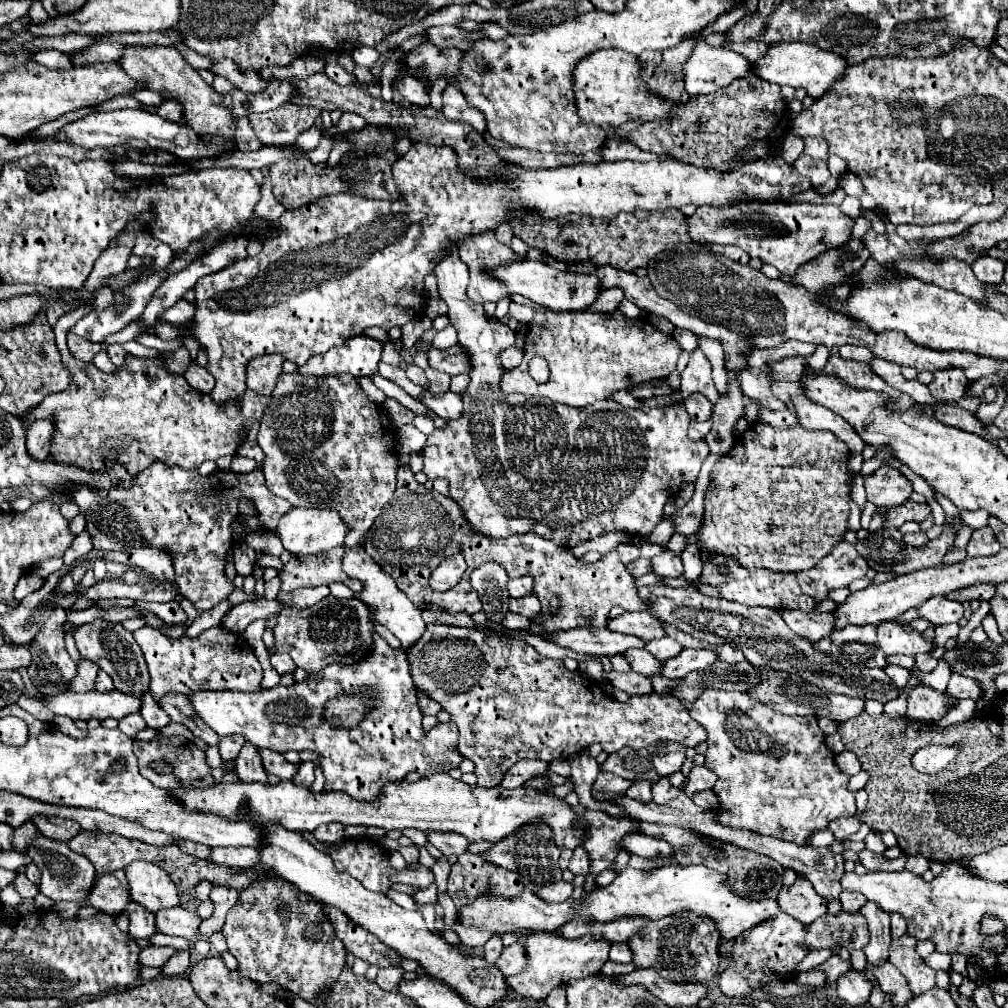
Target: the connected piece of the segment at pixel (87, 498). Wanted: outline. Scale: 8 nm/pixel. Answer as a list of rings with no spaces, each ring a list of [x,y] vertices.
[[[154,462],[154,466],[148,466],[134,478],[130,490],[90,490],[78,486],[72,494],[72,500],[86,516],[86,530],[92,536],[94,548],[126,548],[142,540],[144,546],[172,554],[180,594],[184,594],[198,612],[212,608],[212,604],[226,600],[234,592],[234,584],[226,578],[226,556],[232,546],[232,522],[238,518],[236,504],[240,498],[254,500],[260,524],[266,526],[266,530],[276,530],[282,514],[292,508],[290,502],[268,492],[260,468],[248,474],[218,470],[212,476],[200,476],[196,470]]]

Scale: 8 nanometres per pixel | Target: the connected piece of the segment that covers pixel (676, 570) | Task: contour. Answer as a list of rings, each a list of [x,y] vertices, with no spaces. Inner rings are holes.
[[[662,546],[662,554],[652,558],[652,566],[654,566],[654,574],[658,576],[682,576],[682,560],[680,556],[674,556],[672,550],[668,550],[666,546]]]

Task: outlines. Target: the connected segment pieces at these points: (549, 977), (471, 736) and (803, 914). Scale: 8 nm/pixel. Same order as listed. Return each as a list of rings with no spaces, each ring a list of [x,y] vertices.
[[[534,932],[526,936],[524,942],[526,948],[526,970],[522,974],[516,974],[512,978],[508,978],[508,986],[518,994],[518,996],[526,996],[538,1002],[544,1002],[548,992],[552,988],[556,988],[558,984],[568,984],[570,980],[576,978],[588,978],[600,972],[602,964],[608,960],[608,948],[610,942],[602,940],[602,938],[576,938],[576,940],[566,940],[566,938],[558,938],[550,932]]]
[[[430,624],[424,632],[424,646],[418,646],[420,644],[412,644],[406,654],[412,680],[418,690],[436,700],[456,722],[460,730],[458,752],[474,762],[474,774],[482,788],[498,786],[504,772],[522,758],[538,758],[546,762],[566,760],[594,742],[602,744],[602,748],[612,754],[624,746],[648,748],[660,740],[678,742],[682,746],[696,746],[706,740],[706,730],[690,718],[680,700],[650,692],[630,696],[628,702],[618,702],[606,696],[596,680],[590,680],[582,672],[566,670],[562,660],[540,656],[536,648],[522,640],[486,636],[476,628]]]
[[[796,878],[794,884],[782,886],[778,892],[778,904],[780,910],[794,916],[802,924],[814,922],[818,916],[826,914],[826,904],[820,894],[816,894],[814,886],[806,882],[806,878]]]

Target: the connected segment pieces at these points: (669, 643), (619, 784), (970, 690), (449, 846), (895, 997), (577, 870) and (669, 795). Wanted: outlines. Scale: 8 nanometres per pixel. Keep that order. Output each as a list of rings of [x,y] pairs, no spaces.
[[[658,638],[658,640],[652,640],[646,644],[646,650],[658,658],[660,662],[664,662],[666,658],[672,658],[674,654],[678,654],[682,650],[682,646],[678,646],[678,642],[674,642],[672,638]]]
[[[600,772],[596,782],[592,784],[592,792],[618,792],[618,794],[622,792],[624,794],[630,786],[632,786],[632,782],[626,782],[624,778]]]
[[[952,674],[946,692],[956,698],[974,698],[974,700],[980,698],[980,688],[976,686],[976,682],[962,674]]]
[[[426,832],[426,836],[444,856],[460,856],[470,844],[466,836],[454,832]]]
[[[884,962],[882,966],[868,964],[866,970],[870,970],[876,976],[882,992],[892,994],[892,1004],[906,1006],[906,1000],[912,996],[912,992],[906,986],[906,980],[902,978],[902,974],[894,966],[890,966],[890,962]]]
[[[576,846],[576,848],[574,848],[574,856],[572,856],[572,860],[568,862],[568,870],[574,872],[574,874],[586,876],[586,874],[590,872],[590,864],[588,864],[588,862],[590,862],[590,860],[588,860],[586,850],[584,850],[582,846]]]
[[[662,778],[660,782],[654,782],[652,784],[652,800],[656,802],[656,804],[668,804],[670,800],[674,800],[676,796],[680,796],[680,790],[678,788],[674,788],[666,778]]]

